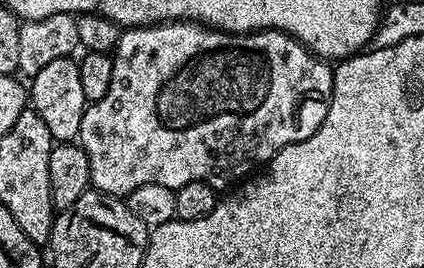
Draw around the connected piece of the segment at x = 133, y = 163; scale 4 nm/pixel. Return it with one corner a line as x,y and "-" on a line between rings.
187,20
157,22
155,26
133,26
121,33
112,54
112,63
114,76
110,76
110,89
106,91
106,96
102,96
102,100
91,103
85,109
78,144
90,160
91,189
99,190
101,194
113,194
118,199
134,192
134,188
142,188
142,184
162,184
176,191
182,184
208,179
216,184
220,184
223,178
228,182
233,181
232,183
247,179
282,148
314,136
322,120
326,120
326,112
332,99
333,67
303,46
297,38
292,38
281,30
253,30
251,34
228,34
225,30
213,30
210,26
201,26
199,22

